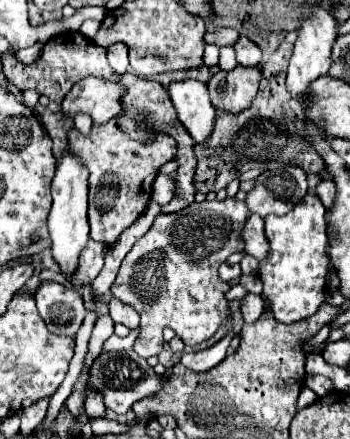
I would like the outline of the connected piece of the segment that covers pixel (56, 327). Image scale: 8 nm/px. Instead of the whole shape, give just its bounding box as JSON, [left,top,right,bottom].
[35,281,85,337]

